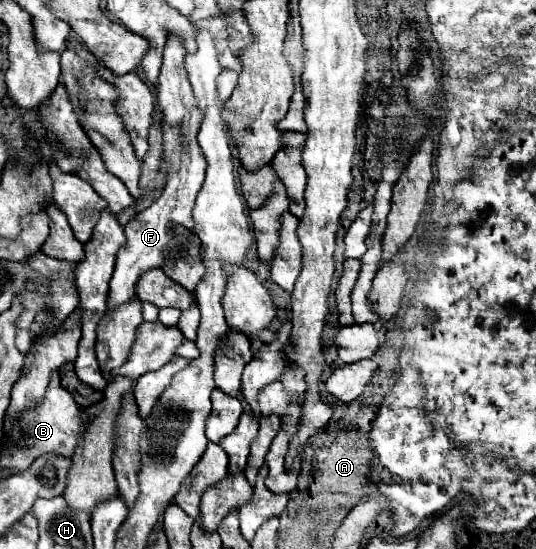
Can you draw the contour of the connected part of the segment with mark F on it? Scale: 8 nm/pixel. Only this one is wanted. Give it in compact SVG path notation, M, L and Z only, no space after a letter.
M169 36L165 52L163 52L163 68L159 76L157 86L157 104L163 114L163 158L161 158L161 172L165 176L165 186L161 190L161 196L139 212L139 218L131 218L125 226L125 246L117 252L117 264L111 278L111 294L107 308L113 310L119 304L125 304L133 300L135 296L135 282L141 272L149 268L163 266L163 260L167 254L175 254L183 250L183 246L173 236L171 228L173 224L181 224L195 232L195 222L191 218L191 210L195 204L195 198L201 190L201 184L205 180L205 156L197 144L197 132L201 126L201 108L197 104L197 98L193 96L187 70L185 70L185 48L177 36Z

